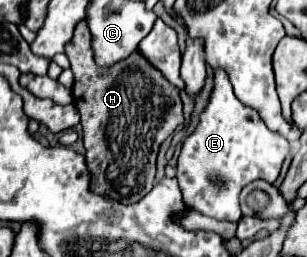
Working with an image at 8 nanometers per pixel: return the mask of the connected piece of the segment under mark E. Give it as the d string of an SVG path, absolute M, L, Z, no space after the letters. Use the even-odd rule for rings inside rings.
M216 69L210 101L200 115L198 127L182 143L182 153L178 157L178 183L182 197L190 209L206 217L240 221L240 191L256 179L274 183L288 151L290 143L286 137L270 131L256 109L242 105L232 91L228 73Z

